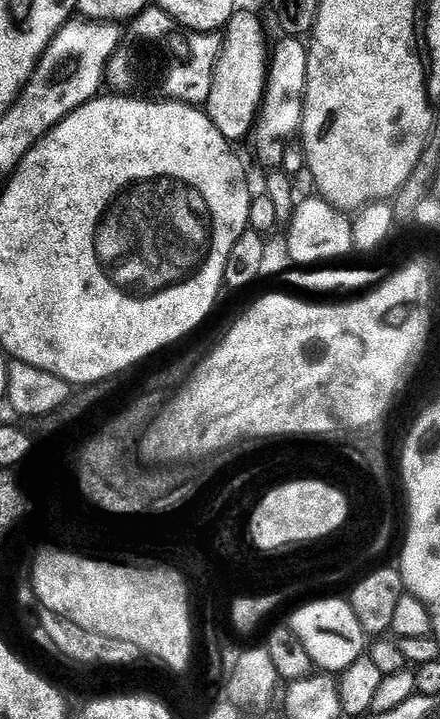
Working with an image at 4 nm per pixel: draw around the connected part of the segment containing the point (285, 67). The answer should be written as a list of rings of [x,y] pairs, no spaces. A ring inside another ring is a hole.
[[[280,38],[280,41],[275,41],[274,47],[270,52],[270,67],[268,70],[268,87],[264,89],[264,103],[260,105],[260,111],[257,115],[255,125],[250,133],[250,141],[252,140],[252,148],[256,151],[256,156],[261,165],[265,169],[279,169],[284,163],[284,152],[287,150],[289,141],[293,139],[292,135],[297,135],[300,132],[300,121],[304,119],[304,91],[306,90],[306,78],[308,77],[308,44],[300,38]]]

